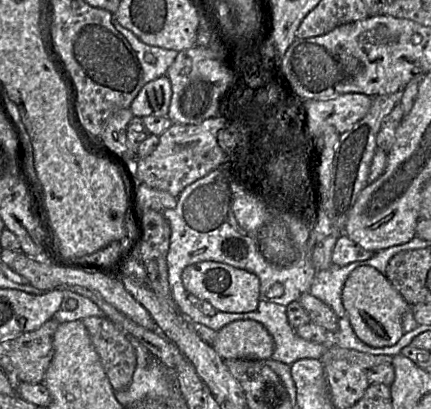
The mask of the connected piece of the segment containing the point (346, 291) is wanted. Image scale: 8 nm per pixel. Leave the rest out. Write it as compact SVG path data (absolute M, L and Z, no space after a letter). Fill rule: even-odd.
M370 265L356 267L344 283L342 302L354 332L367 345L390 347L403 336L402 318L411 305L376 268Z

